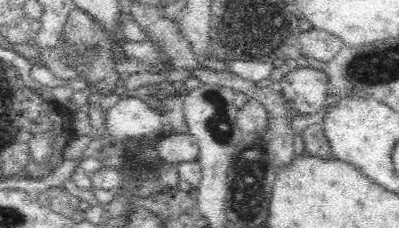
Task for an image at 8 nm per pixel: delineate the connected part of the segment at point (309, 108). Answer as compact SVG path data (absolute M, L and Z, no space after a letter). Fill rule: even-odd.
M297 67L287 71L278 88L291 99L300 114L316 114L329 97L329 79L323 67Z

